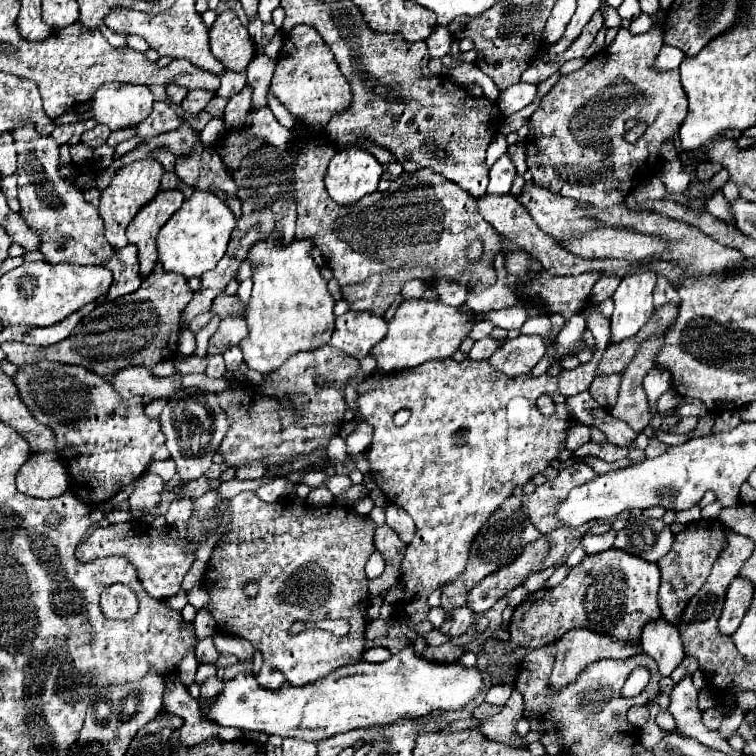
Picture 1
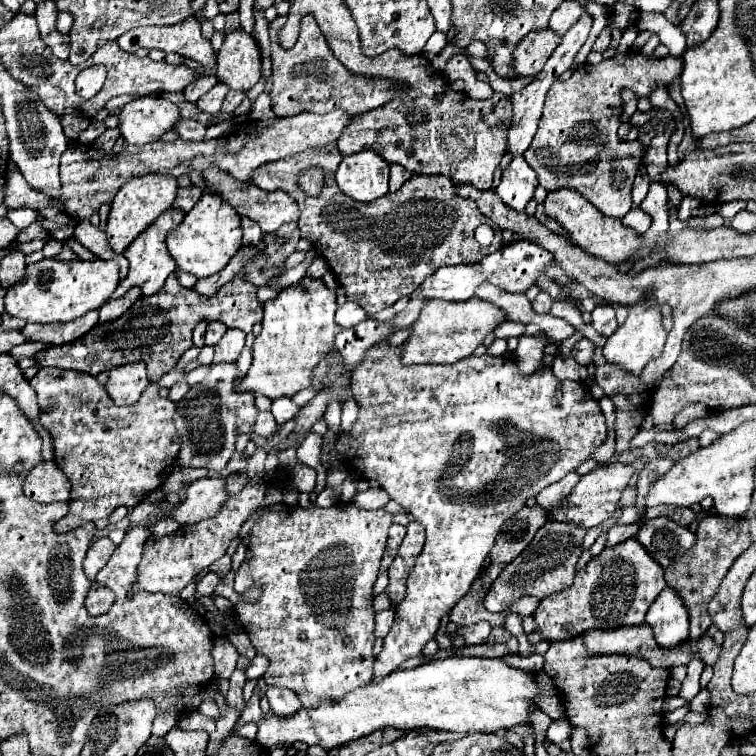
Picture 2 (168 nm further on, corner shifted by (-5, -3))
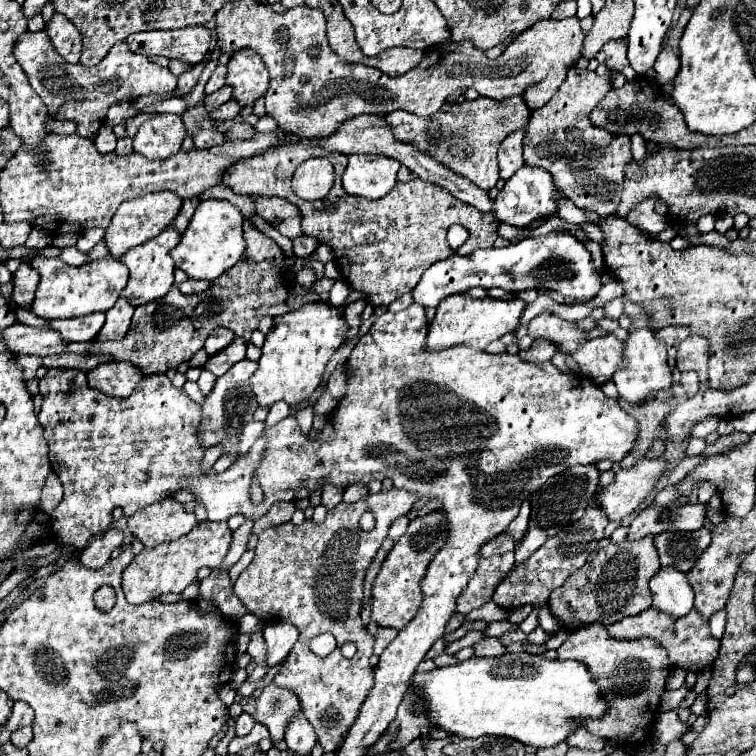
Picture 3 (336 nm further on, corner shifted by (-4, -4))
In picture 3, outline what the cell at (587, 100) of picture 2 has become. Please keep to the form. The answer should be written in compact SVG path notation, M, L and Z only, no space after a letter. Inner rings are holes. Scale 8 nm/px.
M573 67L547 105L531 113L523 137L525 163L553 173L557 189L561 189L579 209L593 211L601 217L615 215L617 201L621 199L623 171L633 159L629 151L629 139L621 139L625 135L613 135L605 129L595 129L589 119L589 113L609 89L611 83L607 77L599 77L589 69Z

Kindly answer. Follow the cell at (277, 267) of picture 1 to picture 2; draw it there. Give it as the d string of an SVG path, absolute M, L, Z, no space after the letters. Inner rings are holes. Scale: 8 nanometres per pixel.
M302 278L298 284L284 288L274 300L264 302L262 332L256 336L252 344L252 364L240 384L240 392L254 390L274 400L280 396L294 396L298 390L308 388L314 366L334 346L334 336L340 332L340 326L334 322L334 312L336 312L336 290L330 290L320 278Z

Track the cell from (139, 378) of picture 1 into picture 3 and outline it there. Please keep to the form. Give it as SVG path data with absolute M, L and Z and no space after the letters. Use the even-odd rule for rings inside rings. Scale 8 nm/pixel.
M111 361L87 371L87 383L109 397L129 397L139 381L141 371L129 363Z

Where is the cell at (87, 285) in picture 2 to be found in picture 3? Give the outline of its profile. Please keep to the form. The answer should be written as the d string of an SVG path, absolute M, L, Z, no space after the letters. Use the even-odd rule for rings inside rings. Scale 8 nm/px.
M111 255L89 261L81 267L71 267L61 259L53 257L35 257L31 261L31 267L37 269L41 275L41 283L37 287L31 311L47 319L71 319L97 311L109 311L121 297L121 291L125 289L129 279L129 269Z

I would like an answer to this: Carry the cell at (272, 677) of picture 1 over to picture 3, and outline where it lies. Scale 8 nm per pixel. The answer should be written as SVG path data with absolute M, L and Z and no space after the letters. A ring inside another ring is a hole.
M305 715L293 717L289 729L285 731L285 743L297 755L309 755L313 751L317 743L317 735L313 733L313 727L305 719Z

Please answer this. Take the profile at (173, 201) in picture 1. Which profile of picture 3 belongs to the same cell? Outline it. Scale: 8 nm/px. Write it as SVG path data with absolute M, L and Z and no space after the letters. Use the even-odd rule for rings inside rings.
M173 227L165 229L163 233L159 233L159 237L153 237L151 241L127 251L121 261L129 267L129 283L127 287L123 289L121 297L125 297L133 307L139 307L139 305L145 305L145 303L151 303L155 299L161 299L167 295L167 291L173 287L173 271L175 271L175 265L173 265L173 259L169 257L169 251L181 241L181 233L177 233Z

